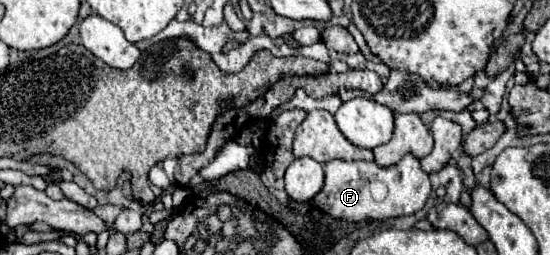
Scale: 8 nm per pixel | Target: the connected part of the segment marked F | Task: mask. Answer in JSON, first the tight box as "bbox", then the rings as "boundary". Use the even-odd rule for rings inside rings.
{"bbox":[314,154,430,222],"boundary":[[[410,154],[390,168],[380,168],[376,166],[376,162],[330,160],[324,164],[324,172],[326,172],[326,182],[324,182],[324,188],[316,194],[314,204],[326,214],[330,214],[332,218],[342,218],[348,222],[410,216],[422,210],[430,196],[430,178],[420,168],[420,160]],[[378,184],[386,186],[386,196],[382,198],[374,194],[374,188]]]}

